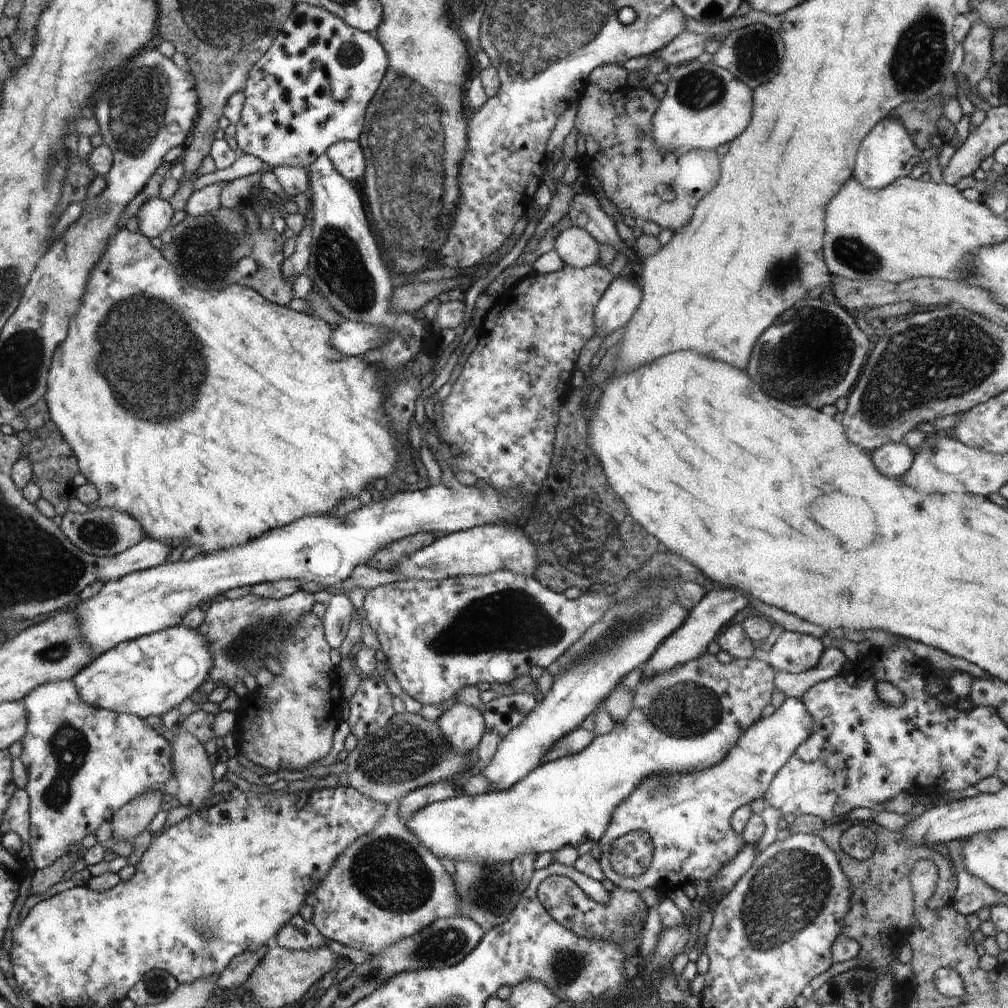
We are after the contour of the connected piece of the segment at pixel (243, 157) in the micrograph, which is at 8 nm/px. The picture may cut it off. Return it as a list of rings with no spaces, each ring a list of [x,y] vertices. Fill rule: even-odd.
[[[240,154],[239,158],[234,161],[232,166],[228,168],[218,169],[210,174],[204,174],[193,182],[193,190],[200,191],[202,188],[213,185],[221,181],[230,182],[237,178],[254,174],[258,171],[272,171],[268,164],[265,164],[260,158],[252,156],[252,154]]]

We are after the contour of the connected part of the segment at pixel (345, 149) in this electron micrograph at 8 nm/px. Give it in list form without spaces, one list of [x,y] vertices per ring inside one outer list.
[[[340,141],[325,152],[348,180],[359,182],[365,173],[365,156],[358,141]]]

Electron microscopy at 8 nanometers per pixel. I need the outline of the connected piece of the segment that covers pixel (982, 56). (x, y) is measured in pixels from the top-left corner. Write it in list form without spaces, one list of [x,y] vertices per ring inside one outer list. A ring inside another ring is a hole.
[[[974,23],[972,24],[967,36],[963,40],[965,55],[961,67],[959,68],[959,72],[966,76],[966,80],[971,88],[971,92],[979,97],[980,95],[976,92],[975,87],[977,87],[978,82],[980,82],[982,78],[987,77],[988,69],[994,63],[992,56],[992,39],[993,32],[986,23]]]

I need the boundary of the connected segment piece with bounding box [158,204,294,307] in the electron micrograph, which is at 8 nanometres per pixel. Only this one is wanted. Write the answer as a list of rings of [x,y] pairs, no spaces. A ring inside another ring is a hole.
[[[239,204],[234,208],[238,208],[244,219],[243,233],[231,233],[222,220],[215,217],[215,211],[198,216],[188,214],[184,220],[173,226],[171,242],[158,244],[160,252],[176,268],[176,272],[194,288],[203,291],[221,291],[230,285],[240,285],[254,289],[274,304],[288,307],[288,303],[294,299],[294,296],[292,295],[293,282],[285,278],[282,271],[284,260],[282,248],[286,236],[271,227],[268,229],[260,227],[258,209]],[[246,256],[250,256],[256,262],[257,271],[254,275],[243,276],[238,271],[238,262]]]

